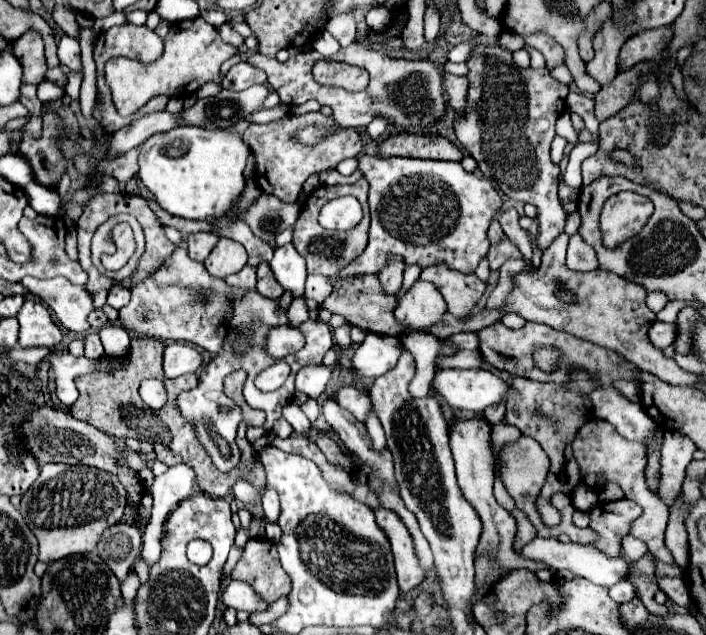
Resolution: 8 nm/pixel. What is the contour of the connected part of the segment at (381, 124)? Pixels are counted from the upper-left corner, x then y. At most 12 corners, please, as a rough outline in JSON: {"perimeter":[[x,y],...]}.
{"perimeter":[[376,116],[368,126],[370,138],[378,138],[386,132],[388,122],[384,116]]}

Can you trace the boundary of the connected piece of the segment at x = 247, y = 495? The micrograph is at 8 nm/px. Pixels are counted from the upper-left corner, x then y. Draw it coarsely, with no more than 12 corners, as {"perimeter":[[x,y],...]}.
{"perimeter":[[246,481],[234,486],[234,496],[255,505],[263,493]]}

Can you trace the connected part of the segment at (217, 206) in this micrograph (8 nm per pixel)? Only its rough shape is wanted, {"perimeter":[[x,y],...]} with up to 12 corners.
{"perimeter":[[178,126],[138,148],[138,176],[172,216],[224,216],[250,148]]}

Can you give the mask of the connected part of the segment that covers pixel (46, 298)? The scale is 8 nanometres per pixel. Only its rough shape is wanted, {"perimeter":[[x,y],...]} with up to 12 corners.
{"perimeter":[[26,276],[22,286],[56,314],[64,328],[90,332],[94,310],[86,288],[60,276]]}

